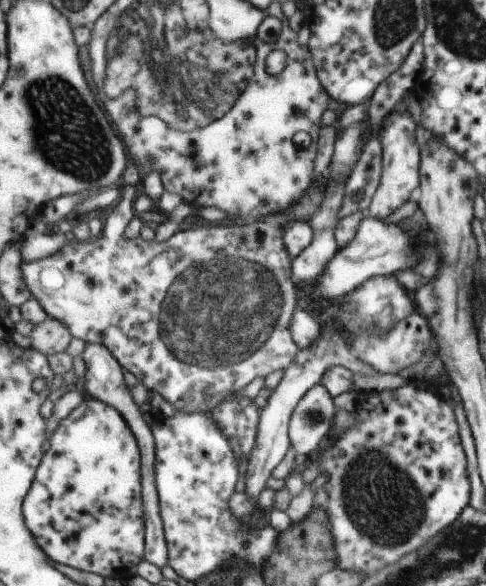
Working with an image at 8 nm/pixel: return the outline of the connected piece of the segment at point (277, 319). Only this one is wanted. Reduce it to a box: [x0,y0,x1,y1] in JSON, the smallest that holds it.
[22,172,328,413]

